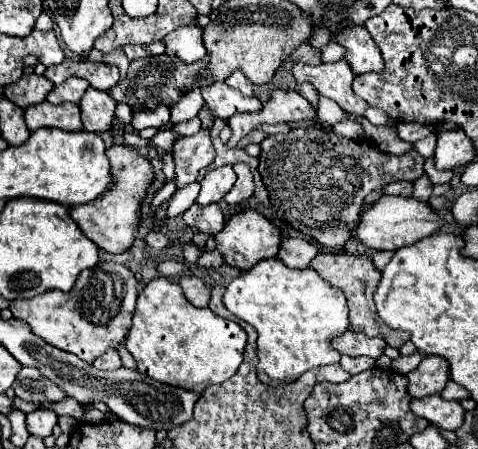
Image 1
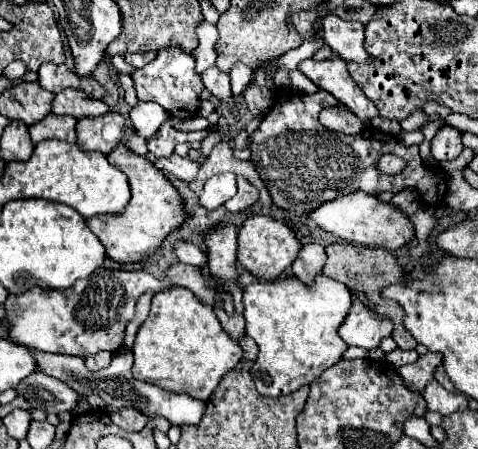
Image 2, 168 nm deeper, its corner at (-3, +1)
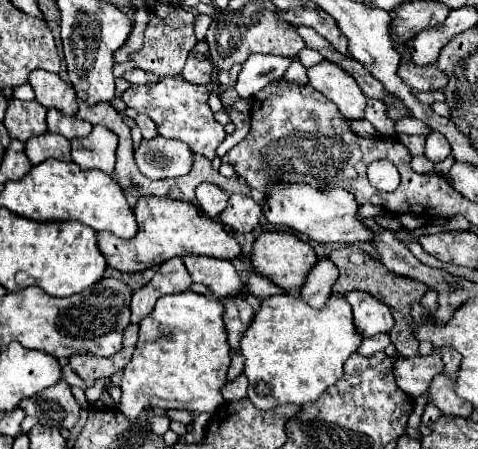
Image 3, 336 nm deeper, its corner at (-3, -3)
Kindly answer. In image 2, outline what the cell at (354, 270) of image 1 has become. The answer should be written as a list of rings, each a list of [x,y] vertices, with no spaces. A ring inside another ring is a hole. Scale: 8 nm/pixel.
[[[333,243],[325,247],[327,251],[327,259],[323,263],[323,275],[341,281],[349,287],[351,293],[355,293],[355,297],[365,303],[365,307],[377,315],[377,317],[387,317],[395,323],[395,343],[401,349],[415,349],[415,337],[405,329],[403,325],[403,309],[397,303],[391,303],[387,299],[383,299],[379,295],[379,291],[391,283],[399,283],[403,281],[403,269],[399,267],[397,259],[387,251],[387,249],[373,249],[373,247],[357,247],[357,245],[349,245],[349,243]]]

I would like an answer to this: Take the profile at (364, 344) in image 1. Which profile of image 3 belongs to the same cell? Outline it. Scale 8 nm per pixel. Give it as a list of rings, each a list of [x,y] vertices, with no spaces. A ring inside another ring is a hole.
[[[351,291],[345,295],[345,299],[353,307],[355,325],[363,333],[363,337],[387,333],[393,327],[395,321],[391,317],[391,309],[385,303],[377,301],[373,295],[367,295],[363,291]]]

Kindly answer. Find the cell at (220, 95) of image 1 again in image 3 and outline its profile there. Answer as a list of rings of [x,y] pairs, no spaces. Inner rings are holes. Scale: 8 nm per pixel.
[[[193,49],[187,57],[187,63],[185,63],[185,79],[189,83],[203,83],[203,85],[209,85],[211,83],[211,63],[209,61],[199,61],[197,59],[197,51]]]

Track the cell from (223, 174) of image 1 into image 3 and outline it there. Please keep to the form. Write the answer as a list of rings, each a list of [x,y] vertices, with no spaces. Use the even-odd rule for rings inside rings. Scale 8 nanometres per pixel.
[[[203,183],[195,189],[195,199],[201,215],[209,219],[217,219],[217,215],[227,207],[229,195],[211,183]]]

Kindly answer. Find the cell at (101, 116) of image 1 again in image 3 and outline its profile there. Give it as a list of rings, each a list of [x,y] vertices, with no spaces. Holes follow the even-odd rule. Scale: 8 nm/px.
[[[93,127],[93,131],[83,139],[71,141],[71,157],[83,169],[99,169],[107,175],[113,175],[117,137],[105,127]]]

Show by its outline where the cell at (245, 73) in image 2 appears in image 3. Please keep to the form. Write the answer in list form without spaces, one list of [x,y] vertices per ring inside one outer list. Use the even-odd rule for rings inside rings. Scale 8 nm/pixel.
[[[235,65],[235,67],[231,67],[229,71],[219,71],[219,83],[221,85],[235,85],[235,81],[237,81],[237,73],[241,71],[241,65]]]

